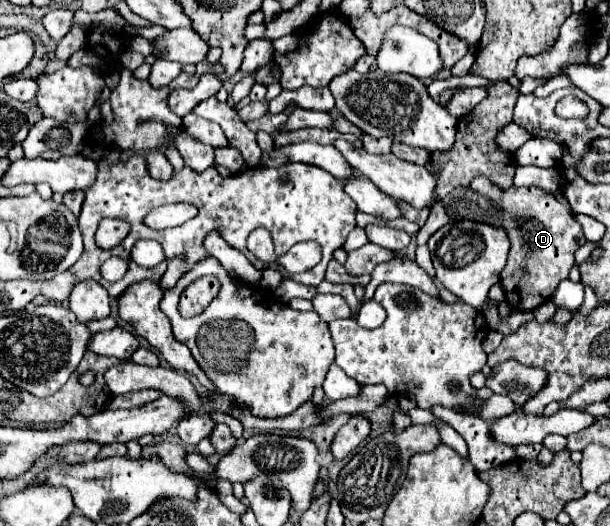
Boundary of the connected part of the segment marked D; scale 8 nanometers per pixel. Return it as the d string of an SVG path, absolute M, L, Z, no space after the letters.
M476 177L468 187L456 187L442 201L438 201L430 209L426 225L416 233L417 244L426 244L430 235L440 227L464 219L488 223L508 233L512 247L500 283L506 289L506 303L516 311L534 311L546 303L560 281L568 279L568 273L576 263L576 249L586 245L582 227L572 217L570 207L562 205L554 195L538 187L500 189L486 177Z

